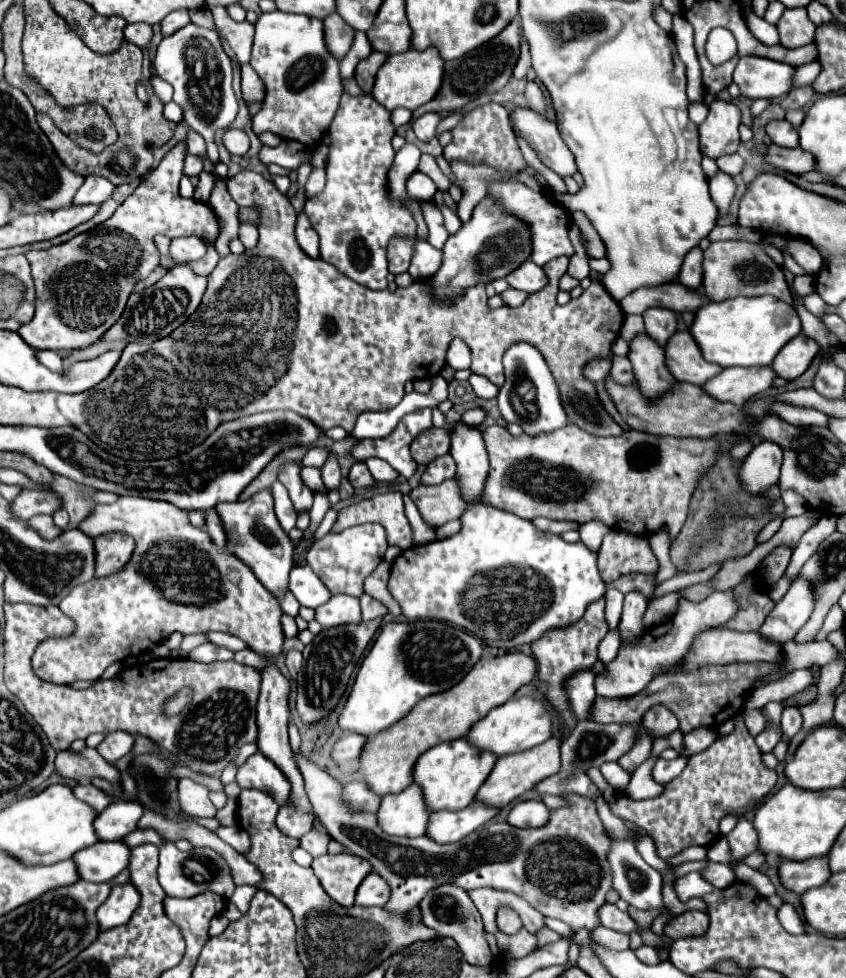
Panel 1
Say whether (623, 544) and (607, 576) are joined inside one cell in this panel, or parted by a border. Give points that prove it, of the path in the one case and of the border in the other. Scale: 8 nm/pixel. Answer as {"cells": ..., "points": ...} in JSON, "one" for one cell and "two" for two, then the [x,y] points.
{"cells":"one","points":[[618,562]]}

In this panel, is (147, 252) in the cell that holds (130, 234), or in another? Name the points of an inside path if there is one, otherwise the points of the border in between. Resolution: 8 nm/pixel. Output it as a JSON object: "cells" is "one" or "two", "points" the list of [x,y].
{"cells":"one","points":[[143,239]]}

